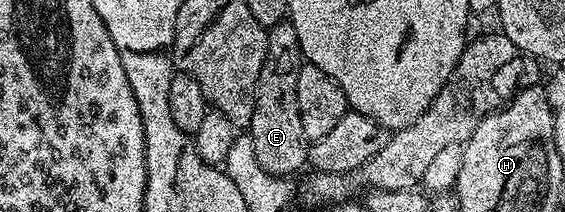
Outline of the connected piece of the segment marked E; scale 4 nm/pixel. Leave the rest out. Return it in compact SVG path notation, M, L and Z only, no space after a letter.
M291 22L275 24L274 27L267 29L267 33L266 58L258 74L252 120L246 128L252 138L258 166L262 166L266 174L292 178L300 167L308 164L310 147L310 142L302 130L302 114L298 114L296 91L298 74L302 67L300 43Z

